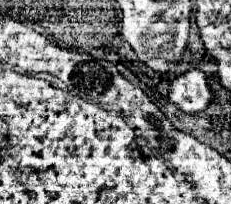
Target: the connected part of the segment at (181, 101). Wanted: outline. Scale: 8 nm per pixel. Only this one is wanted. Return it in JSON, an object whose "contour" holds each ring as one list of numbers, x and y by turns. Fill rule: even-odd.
{"contour":[[198,68,186,70,170,84,170,102,182,112,200,112,212,100,212,90,206,82,206,74]]}

